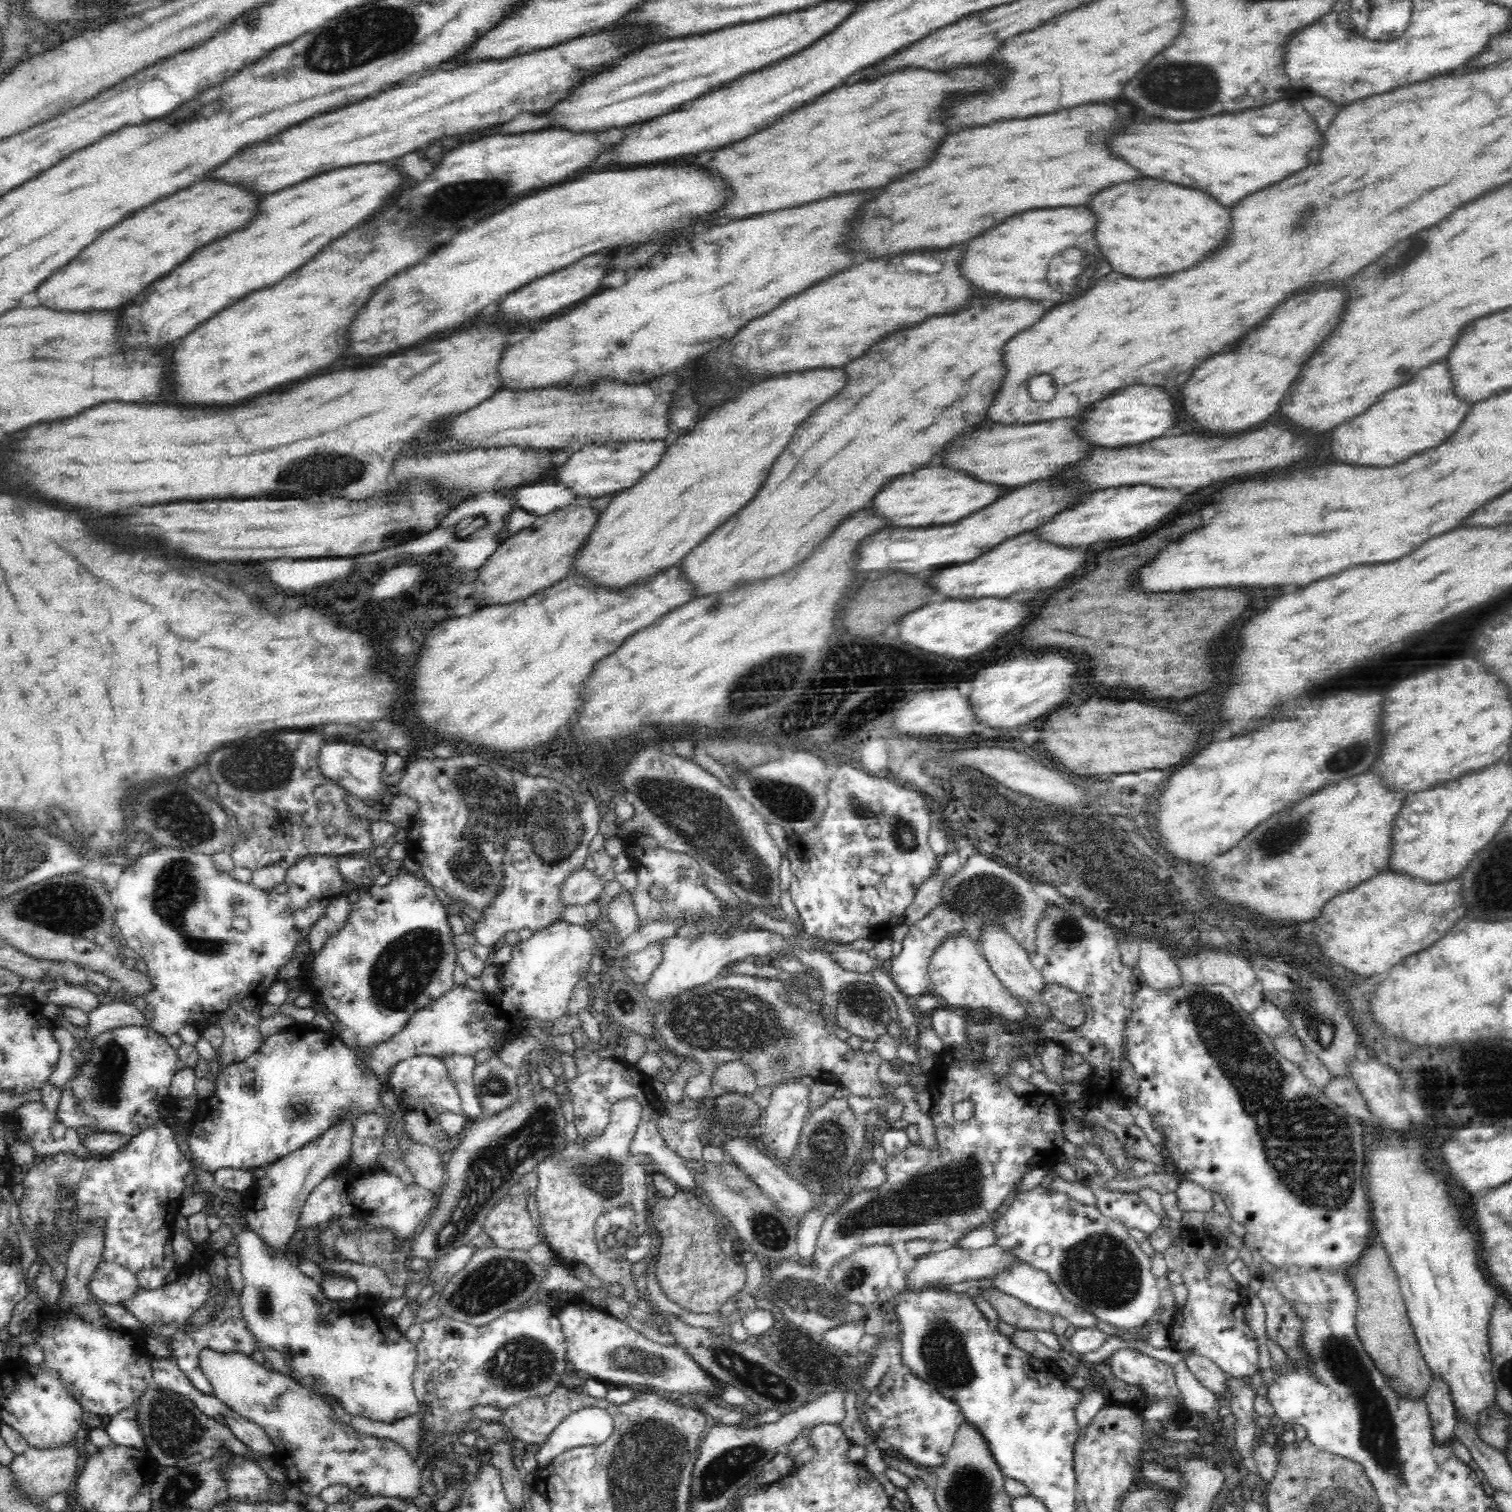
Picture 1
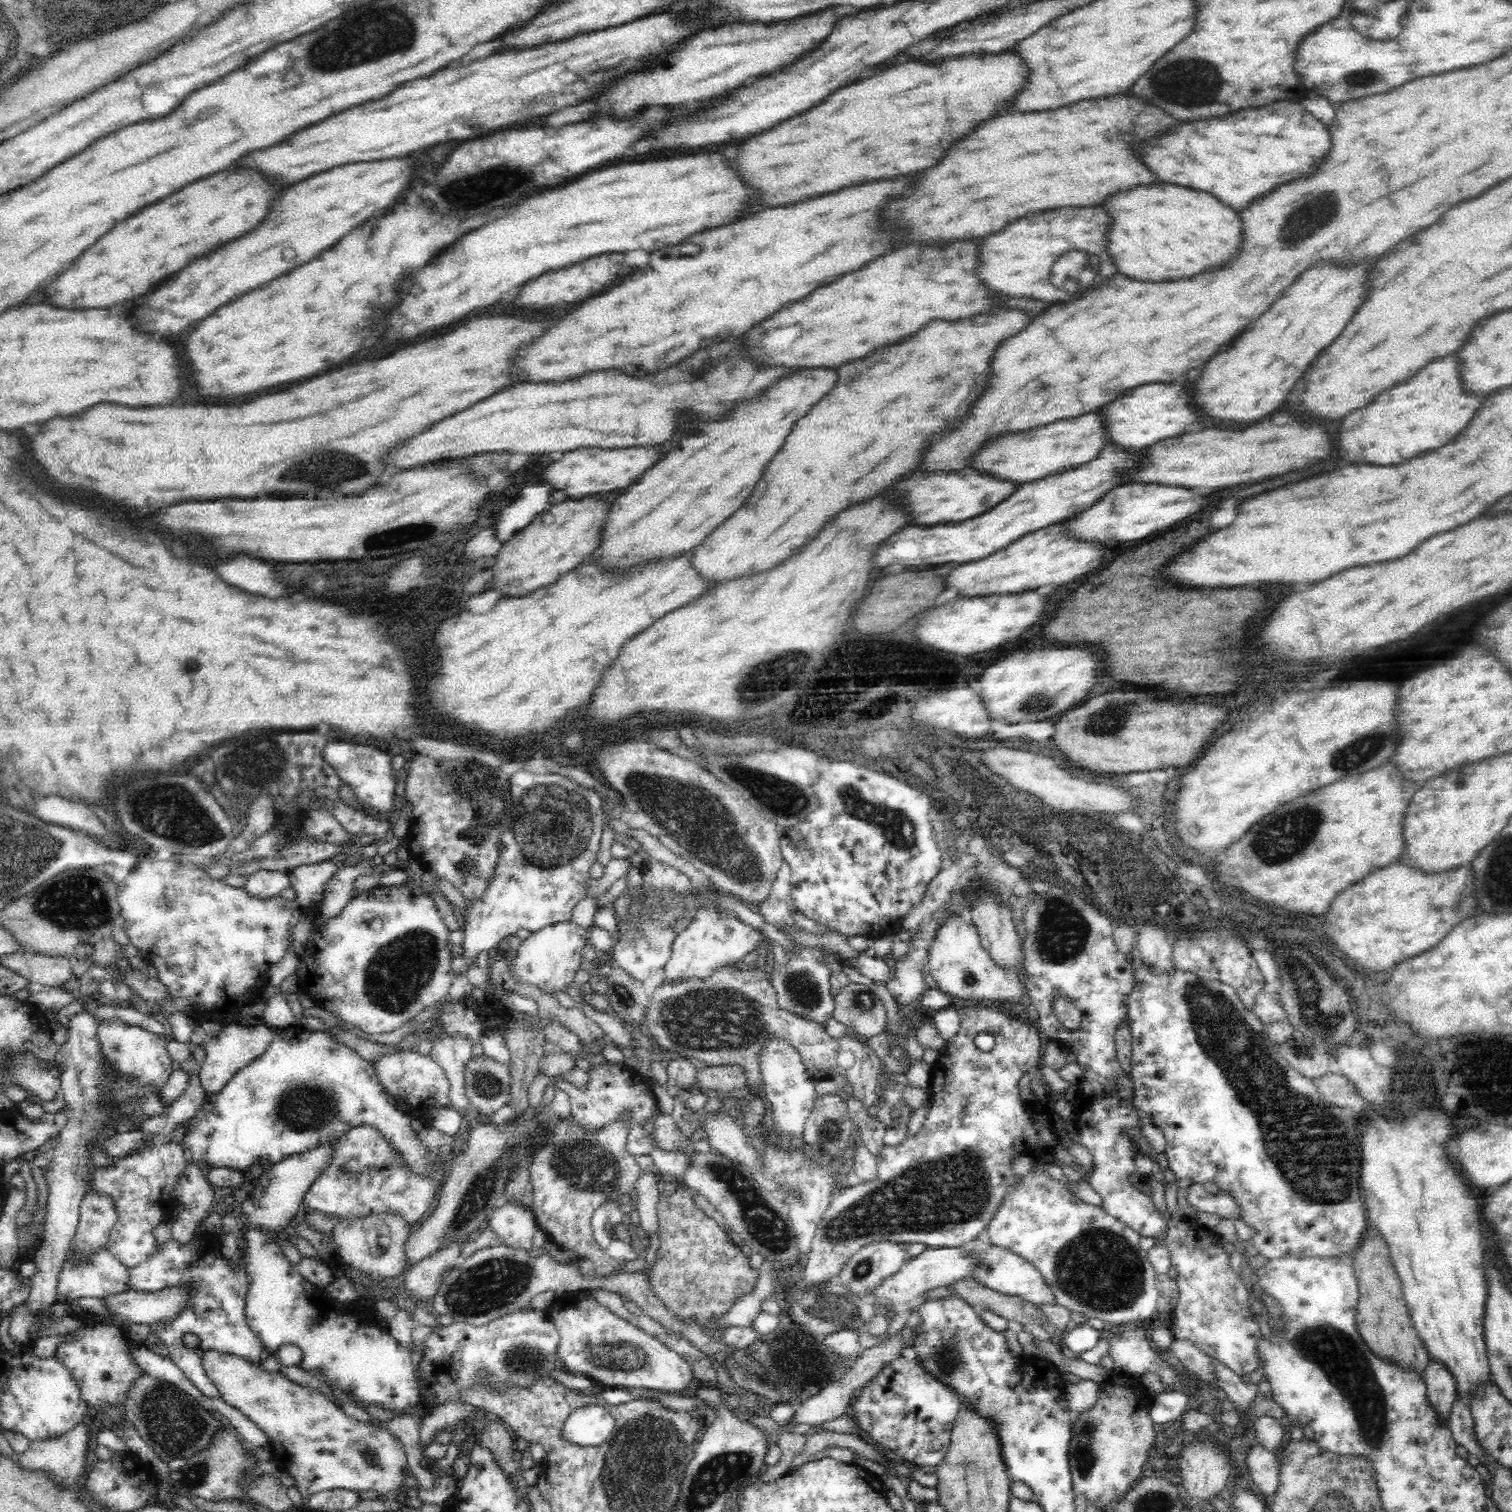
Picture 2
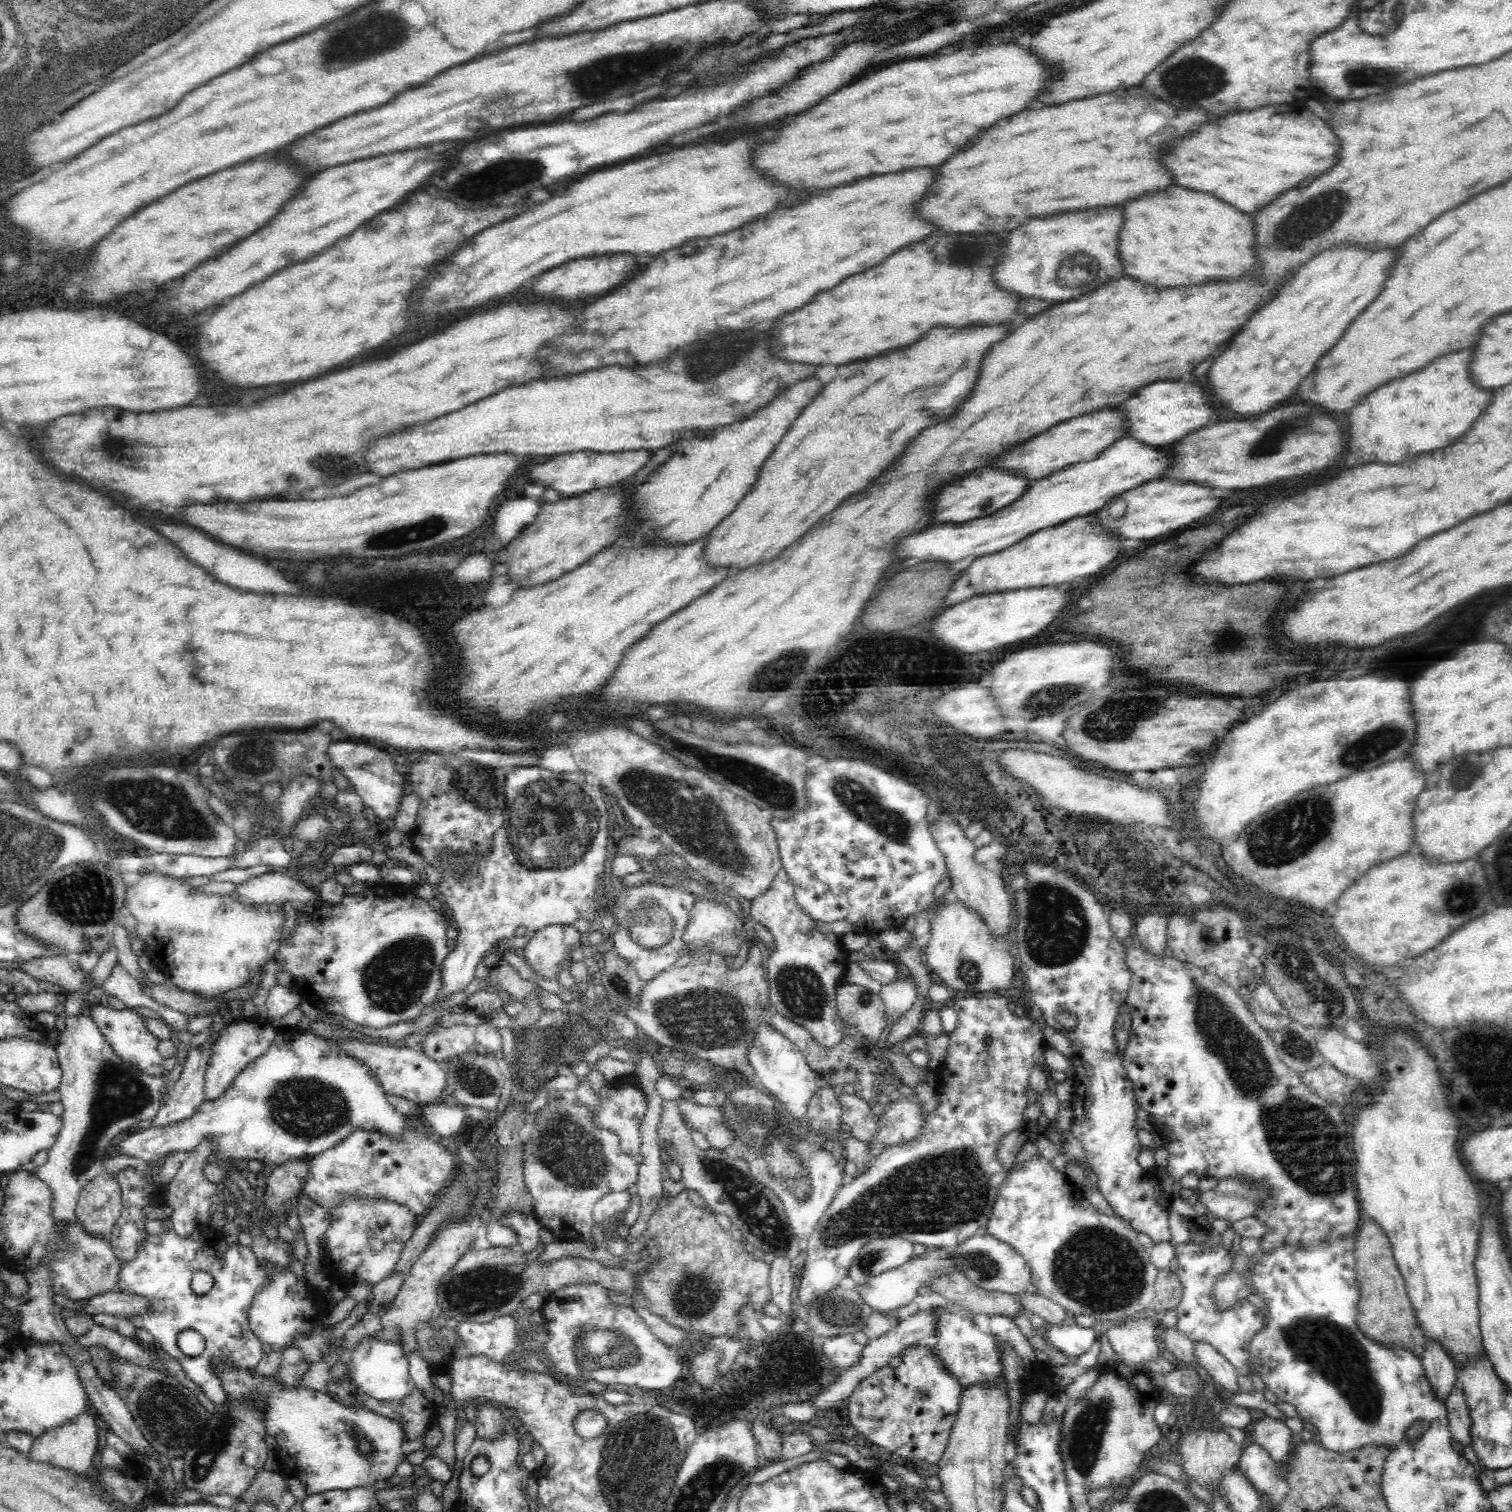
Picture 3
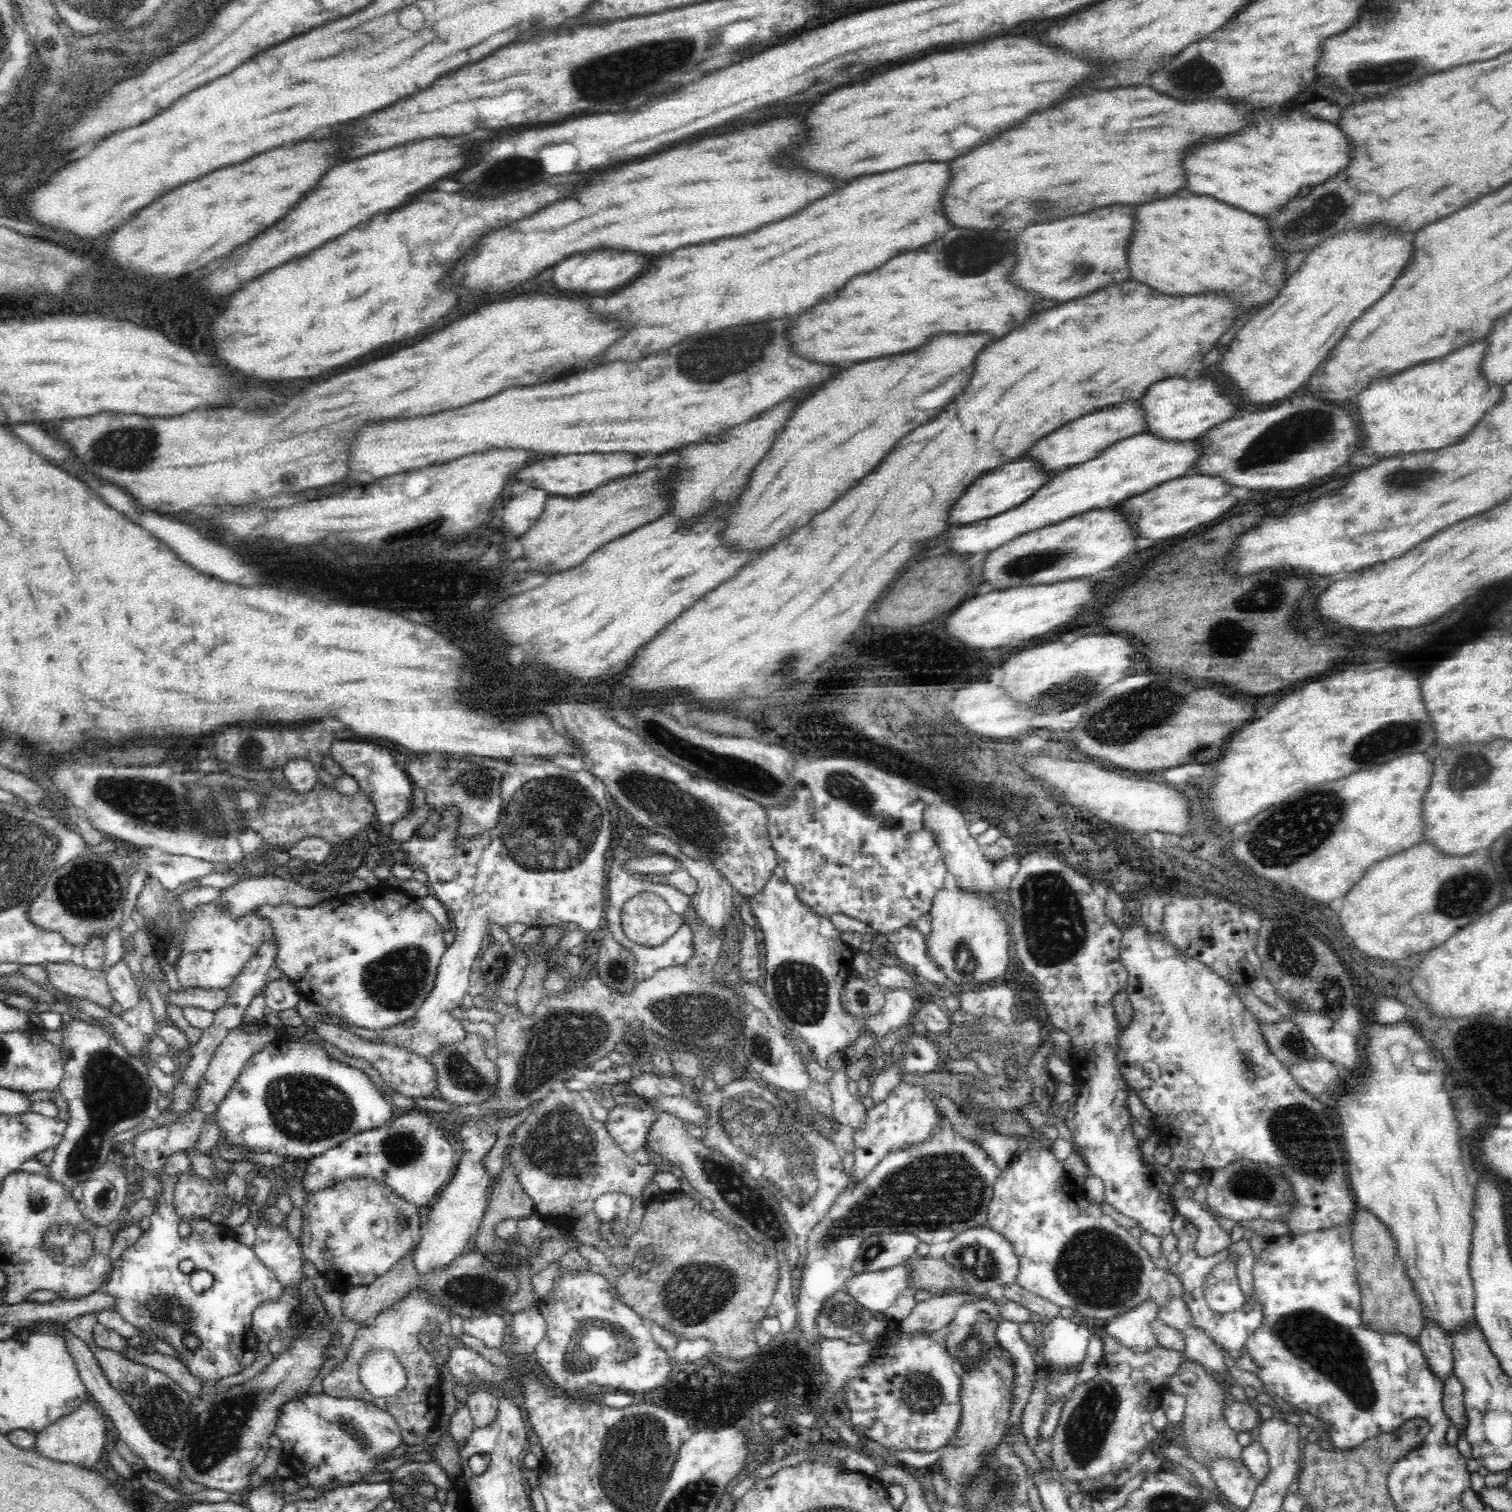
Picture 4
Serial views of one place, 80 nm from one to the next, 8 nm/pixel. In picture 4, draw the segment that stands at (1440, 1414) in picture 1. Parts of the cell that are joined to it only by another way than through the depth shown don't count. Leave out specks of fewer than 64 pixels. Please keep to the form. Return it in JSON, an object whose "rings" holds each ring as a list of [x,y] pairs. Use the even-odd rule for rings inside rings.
{"rings":[[[1425,1319],[1418,1343],[1429,1368],[1444,1386],[1445,1380],[1453,1374],[1453,1347],[1449,1339],[1436,1323]]]}

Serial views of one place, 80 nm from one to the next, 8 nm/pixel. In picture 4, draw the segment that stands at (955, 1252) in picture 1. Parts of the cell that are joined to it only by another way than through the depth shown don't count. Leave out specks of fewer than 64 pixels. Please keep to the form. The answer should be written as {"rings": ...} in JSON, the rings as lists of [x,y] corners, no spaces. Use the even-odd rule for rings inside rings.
{"rings":[[[905,1263],[886,1270],[853,1275],[848,1289],[844,1287],[844,1290],[848,1290],[860,1305],[872,1313],[883,1313],[903,1294],[904,1290],[913,1287],[907,1266]]]}

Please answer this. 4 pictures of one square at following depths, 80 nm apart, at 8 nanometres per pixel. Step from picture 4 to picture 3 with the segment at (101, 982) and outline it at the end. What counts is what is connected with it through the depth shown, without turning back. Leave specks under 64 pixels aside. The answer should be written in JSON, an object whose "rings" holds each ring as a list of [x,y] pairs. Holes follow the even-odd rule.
{"rings":[[[66,954],[37,957],[32,961],[18,961],[18,969],[34,980],[58,984],[71,993],[82,988],[86,980],[85,972],[80,971],[78,963],[69,960]]]}

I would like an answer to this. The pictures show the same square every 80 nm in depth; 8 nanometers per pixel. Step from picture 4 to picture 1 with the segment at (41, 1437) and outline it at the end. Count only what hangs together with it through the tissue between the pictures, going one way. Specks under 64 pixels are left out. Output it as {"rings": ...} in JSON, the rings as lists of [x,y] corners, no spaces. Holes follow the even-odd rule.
{"rings":[[[76,1442],[66,1447],[35,1449],[28,1447],[26,1452],[15,1455],[10,1463],[10,1471],[14,1475],[14,1485],[18,1491],[26,1493],[28,1497],[45,1501],[48,1497],[63,1492],[66,1494],[72,1480],[77,1480],[76,1468],[78,1468],[78,1452]]]}

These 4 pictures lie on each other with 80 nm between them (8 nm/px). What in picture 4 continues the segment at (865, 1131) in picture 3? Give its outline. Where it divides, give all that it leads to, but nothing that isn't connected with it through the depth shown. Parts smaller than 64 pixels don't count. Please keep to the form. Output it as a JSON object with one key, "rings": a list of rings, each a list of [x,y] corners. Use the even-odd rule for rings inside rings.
{"rings":[[[841,1067],[827,1083],[832,1091],[834,1101],[833,1119],[843,1125],[850,1125],[852,1129],[861,1131],[865,1127],[866,1107],[857,1095],[848,1092],[846,1072]]]}

